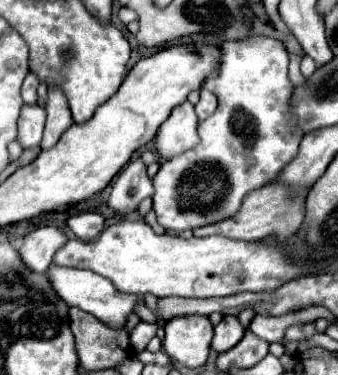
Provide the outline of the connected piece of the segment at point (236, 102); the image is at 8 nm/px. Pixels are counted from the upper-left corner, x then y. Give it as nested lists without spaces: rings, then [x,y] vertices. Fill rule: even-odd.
[[[253,34],[247,40],[223,42],[219,50],[221,58],[215,76],[205,78],[201,84],[201,88],[207,88],[217,96],[217,112],[211,118],[199,122],[199,144],[163,162],[157,176],[153,178],[153,210],[165,230],[183,232],[233,216],[241,206],[241,198],[249,190],[269,184],[279,174],[279,170],[295,158],[301,142],[301,132],[289,112],[293,84],[287,80],[289,56],[285,44],[267,36]]]

